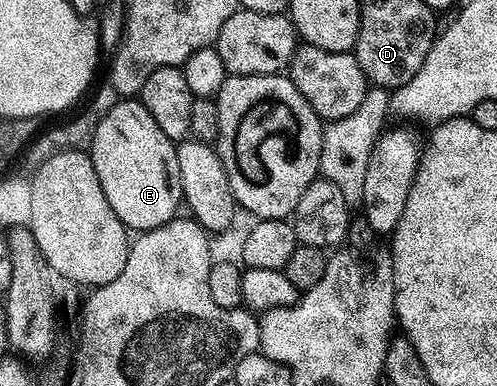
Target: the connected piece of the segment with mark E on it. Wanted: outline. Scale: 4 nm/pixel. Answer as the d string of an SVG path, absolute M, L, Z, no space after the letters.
M122 98L99 121L87 153L93 158L95 173L99 173L107 205L115 209L119 221L130 232L162 227L178 214L177 206L180 208L183 200L177 143L155 125L155 117L136 98Z

